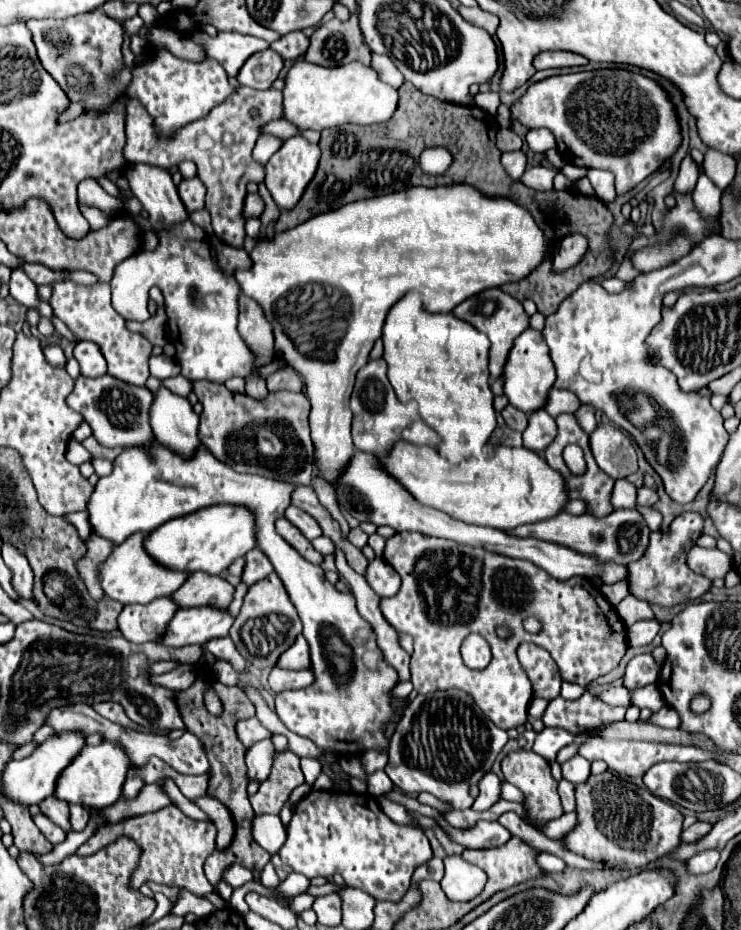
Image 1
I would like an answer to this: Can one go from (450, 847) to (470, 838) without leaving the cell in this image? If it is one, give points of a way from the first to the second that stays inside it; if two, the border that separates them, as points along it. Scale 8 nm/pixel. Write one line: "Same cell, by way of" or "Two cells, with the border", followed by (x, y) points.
Two cells, with the border (440, 827), (444, 830), (444, 832), (450, 837), (452, 841), (455, 841), (457, 844), (461, 846), (464, 846), (466, 849)

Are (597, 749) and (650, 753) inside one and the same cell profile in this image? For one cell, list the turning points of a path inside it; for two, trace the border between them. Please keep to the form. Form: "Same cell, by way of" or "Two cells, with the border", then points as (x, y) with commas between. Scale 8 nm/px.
Same cell, by way of (624, 746)

